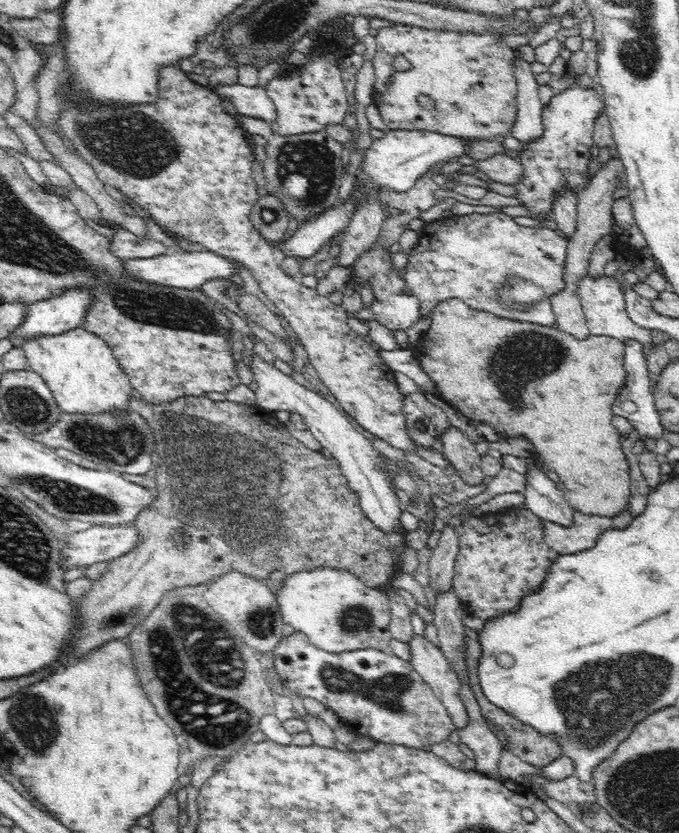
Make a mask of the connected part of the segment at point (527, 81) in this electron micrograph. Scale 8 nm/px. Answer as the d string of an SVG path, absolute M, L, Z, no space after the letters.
M520 59L515 60L515 78L518 84L516 96L516 122L512 126L511 136L524 144L532 143L542 137L542 110L546 104L540 100L538 87L541 86L531 70L531 64Z

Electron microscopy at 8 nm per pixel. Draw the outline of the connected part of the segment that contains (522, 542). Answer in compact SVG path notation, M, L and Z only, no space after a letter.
M523 506L468 520L458 526L460 554L451 588L471 614L486 622L517 611L522 599L542 586L550 565L560 555L545 542L544 522Z

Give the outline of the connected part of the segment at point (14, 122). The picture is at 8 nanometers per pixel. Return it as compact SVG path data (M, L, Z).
M12 109L6 111L3 114L3 117L6 119L8 126L16 132L18 139L22 141L24 147L26 147L25 152L27 152L29 156L36 161L55 162L55 160L53 160L52 153L44 147L44 143L42 143L40 135L36 133L36 129L27 120L18 116L12 111Z

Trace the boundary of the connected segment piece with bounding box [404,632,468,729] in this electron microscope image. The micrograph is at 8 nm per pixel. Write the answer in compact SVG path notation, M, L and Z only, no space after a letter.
M419 632L404 646L411 652L410 662L416 672L430 685L432 692L448 709L452 723L458 729L464 728L468 724L468 715L458 695L462 685L440 647L428 641Z

